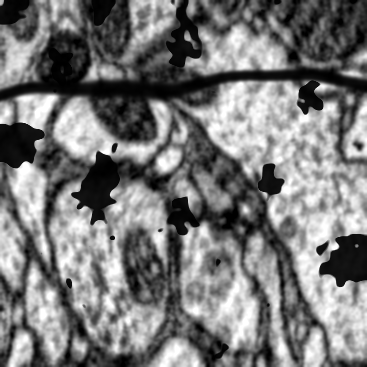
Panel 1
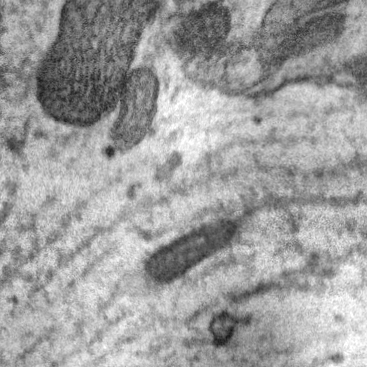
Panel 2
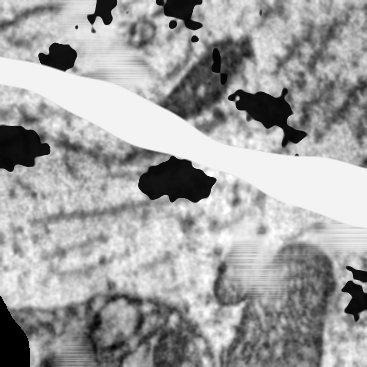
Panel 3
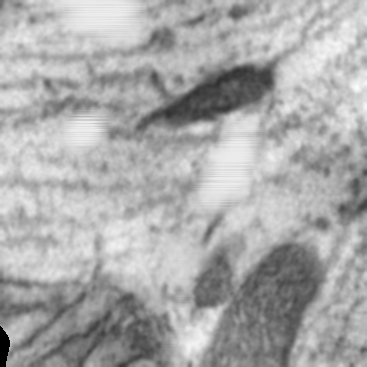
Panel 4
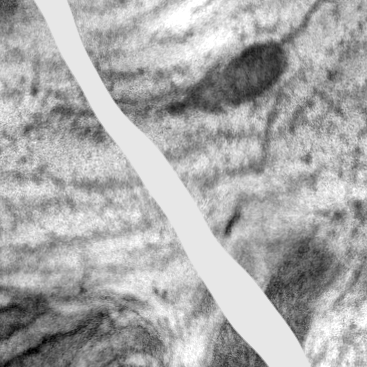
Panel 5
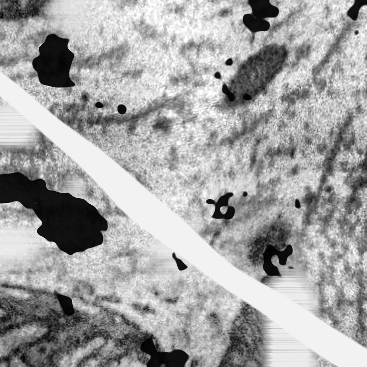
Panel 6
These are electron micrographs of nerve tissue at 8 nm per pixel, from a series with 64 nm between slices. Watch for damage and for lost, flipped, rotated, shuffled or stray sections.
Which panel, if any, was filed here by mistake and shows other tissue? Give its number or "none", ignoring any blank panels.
1

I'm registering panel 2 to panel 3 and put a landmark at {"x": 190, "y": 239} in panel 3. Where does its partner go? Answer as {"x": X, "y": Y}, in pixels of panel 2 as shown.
{"x": 172, "y": 144}

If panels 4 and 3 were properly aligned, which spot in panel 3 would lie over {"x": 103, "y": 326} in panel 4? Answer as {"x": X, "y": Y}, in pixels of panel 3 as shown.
{"x": 129, "y": 346}

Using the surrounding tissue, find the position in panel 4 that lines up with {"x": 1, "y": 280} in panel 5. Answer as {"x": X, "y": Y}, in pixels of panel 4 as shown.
{"x": 26, "y": 277}

